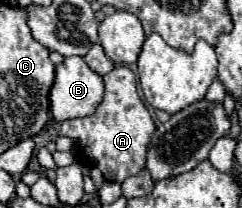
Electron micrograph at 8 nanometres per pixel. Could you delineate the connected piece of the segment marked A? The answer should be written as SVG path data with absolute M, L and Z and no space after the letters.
M118 66L104 76L106 94L94 114L86 118L66 120L60 126L60 136L70 136L78 144L84 164L96 164L106 180L124 182L146 166L146 150L156 130L150 112L136 90L136 78L128 66Z

